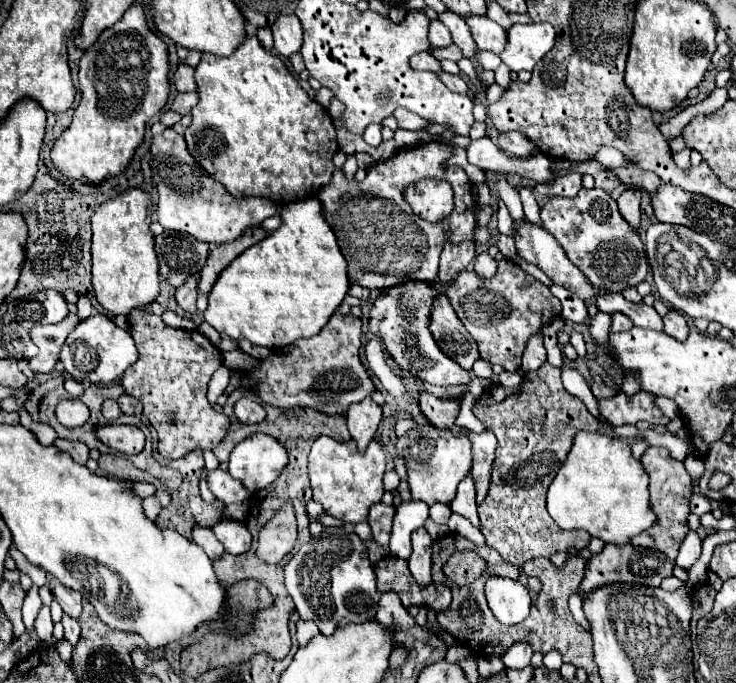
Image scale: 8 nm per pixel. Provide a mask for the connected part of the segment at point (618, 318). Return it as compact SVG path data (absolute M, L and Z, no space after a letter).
M614 313L612 315L612 327L610 327L610 331L628 331L632 327L634 327L634 323L626 315L622 315L622 313Z

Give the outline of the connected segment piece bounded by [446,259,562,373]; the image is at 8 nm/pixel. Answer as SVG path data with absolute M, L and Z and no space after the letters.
M502 259L496 275L490 279L478 277L474 269L462 271L446 289L446 295L464 327L476 339L480 357L490 363L498 363L512 373L520 369L522 351L528 339L562 313L560 299L556 299L544 283L524 273L510 259Z

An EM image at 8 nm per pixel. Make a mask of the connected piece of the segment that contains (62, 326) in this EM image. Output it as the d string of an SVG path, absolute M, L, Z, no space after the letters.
M68 315L64 321L56 325L40 325L30 331L32 341L40 349L40 353L30 359L30 369L34 373L50 373L54 369L60 357L60 349L68 333L76 327L76 323L80 323L80 319L76 315Z

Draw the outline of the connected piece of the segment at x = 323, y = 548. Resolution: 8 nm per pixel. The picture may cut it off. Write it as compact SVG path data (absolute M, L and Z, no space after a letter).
M324 527L320 535L312 535L308 543L302 543L292 559L284 565L284 585L294 599L300 619L314 621L324 635L332 635L336 629L346 627L348 623L366 623L376 615L380 593L376 589L374 569L368 559L368 547L354 531L348 531L346 527Z

